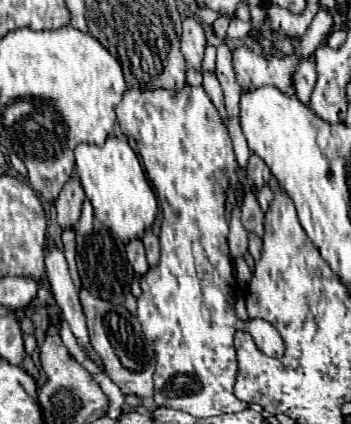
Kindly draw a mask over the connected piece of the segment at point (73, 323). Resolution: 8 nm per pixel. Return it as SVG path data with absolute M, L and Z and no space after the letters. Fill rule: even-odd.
M58 248L46 250L46 278L50 282L50 288L54 292L54 298L60 306L62 314L64 314L64 320L68 322L72 334L76 336L78 346L82 348L82 352L86 354L88 360L92 360L98 368L104 370L102 358L98 358L98 354L94 354L94 348L90 346L90 338L88 338L88 330L86 330L86 318L84 318L82 306L80 306L80 298L74 290L66 258L64 258L62 250L58 250Z

